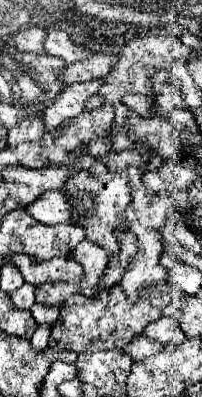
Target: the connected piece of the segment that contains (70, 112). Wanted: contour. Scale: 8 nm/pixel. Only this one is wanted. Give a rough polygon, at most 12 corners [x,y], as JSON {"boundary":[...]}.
{"boundary":[[103,80],[69,84],[45,110],[45,128],[83,112]]}

